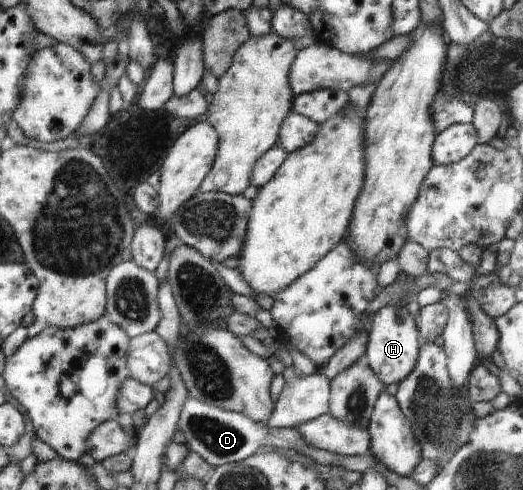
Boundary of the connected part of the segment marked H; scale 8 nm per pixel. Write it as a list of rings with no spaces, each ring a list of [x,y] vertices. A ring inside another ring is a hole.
[[[389,304],[375,313],[368,328],[368,342],[364,360],[385,386],[390,383],[393,385],[401,383],[417,367],[418,353],[421,351],[417,342],[420,334],[415,324],[414,315],[405,306],[399,307]]]

